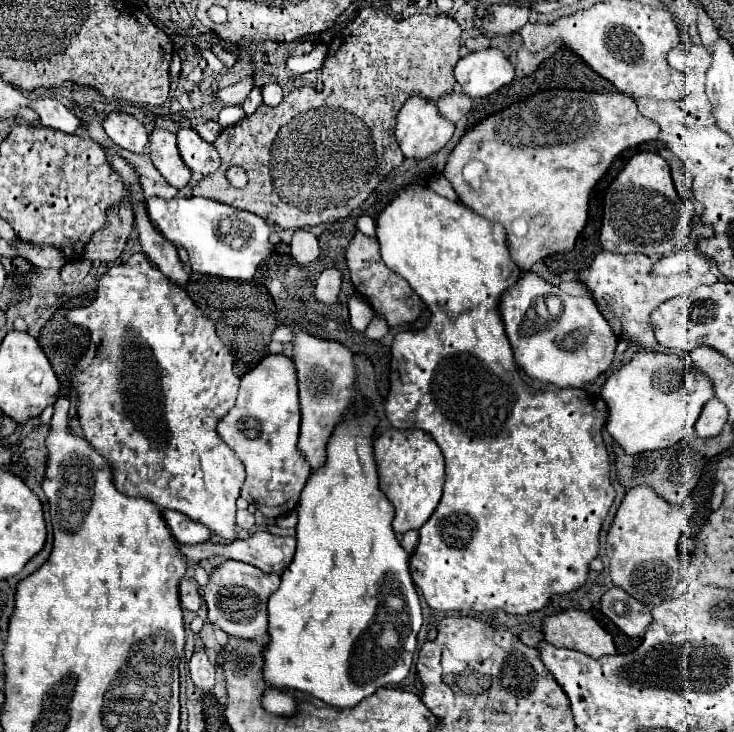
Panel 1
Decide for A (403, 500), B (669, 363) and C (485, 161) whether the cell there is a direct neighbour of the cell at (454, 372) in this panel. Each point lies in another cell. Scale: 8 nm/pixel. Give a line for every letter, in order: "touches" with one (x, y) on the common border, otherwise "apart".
A: touches (443, 463)
B: touches (607, 409)
C: touches (504, 230)

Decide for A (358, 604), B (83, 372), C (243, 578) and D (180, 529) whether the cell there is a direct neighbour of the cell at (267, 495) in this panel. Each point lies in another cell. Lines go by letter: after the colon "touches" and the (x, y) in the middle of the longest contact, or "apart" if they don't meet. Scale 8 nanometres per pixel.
A: touches (302, 489)
B: touches (226, 443)
C: apart
D: apart

